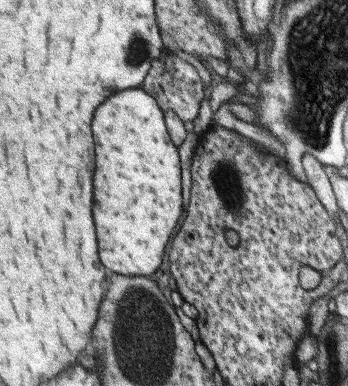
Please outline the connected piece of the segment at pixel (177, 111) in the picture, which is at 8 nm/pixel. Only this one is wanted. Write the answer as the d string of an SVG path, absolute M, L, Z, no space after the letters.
M167 52L161 55L160 59L153 61L151 69L148 70L143 85L141 85L141 89L153 96L162 109L171 110L182 122L192 122L197 116L204 88L205 86L193 66Z

